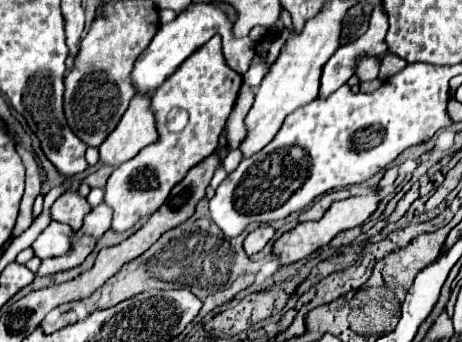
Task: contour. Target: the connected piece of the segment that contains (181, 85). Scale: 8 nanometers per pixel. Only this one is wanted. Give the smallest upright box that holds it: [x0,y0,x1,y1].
[105,36,243,232]

